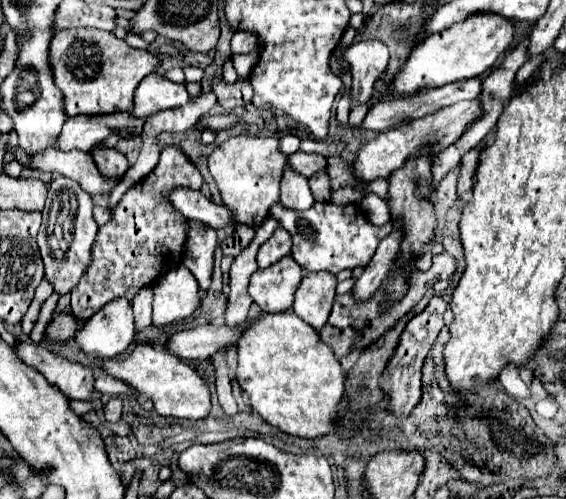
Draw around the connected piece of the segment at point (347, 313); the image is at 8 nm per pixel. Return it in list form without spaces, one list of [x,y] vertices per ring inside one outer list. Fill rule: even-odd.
[[[437,254],[433,256],[433,264],[427,272],[421,272],[417,268],[411,268],[407,270],[407,282],[409,282],[409,290],[407,294],[401,298],[401,300],[395,300],[395,302],[389,302],[389,306],[385,306],[387,302],[387,290],[385,288],[379,288],[375,292],[375,296],[371,296],[371,300],[355,300],[355,294],[353,292],[347,292],[347,294],[337,294],[335,296],[335,302],[333,302],[333,310],[331,310],[331,316],[327,320],[327,324],[319,330],[319,336],[321,340],[331,346],[331,350],[335,352],[337,358],[343,358],[345,354],[349,354],[351,348],[355,346],[369,346],[373,344],[375,340],[379,340],[383,336],[383,332],[387,328],[391,328],[401,316],[405,316],[421,298],[423,294],[433,288],[433,284],[437,280],[447,280],[451,274],[455,272],[455,262],[447,256],[447,254]]]

